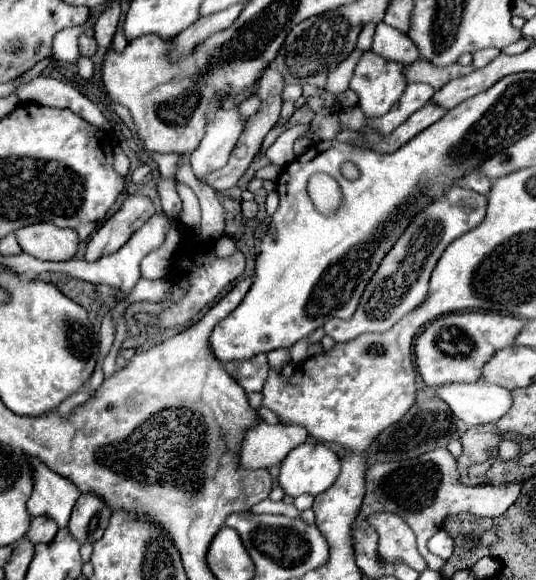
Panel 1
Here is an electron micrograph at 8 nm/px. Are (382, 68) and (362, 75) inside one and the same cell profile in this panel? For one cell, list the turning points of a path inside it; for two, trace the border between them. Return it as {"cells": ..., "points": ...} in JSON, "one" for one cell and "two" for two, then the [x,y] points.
{"cells":"one","points":[[368,64]]}

